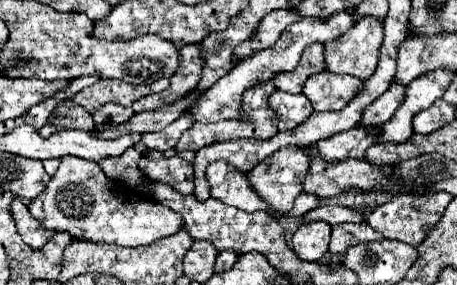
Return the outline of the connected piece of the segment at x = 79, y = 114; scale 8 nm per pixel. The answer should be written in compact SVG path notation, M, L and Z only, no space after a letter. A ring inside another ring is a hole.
M73 100L59 102L51 120L39 130L39 134L47 138L53 132L67 130L67 128L79 128L79 130L85 130L85 132L95 130L95 122L93 122L91 112L87 112L83 106L75 104Z

